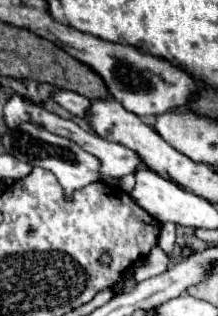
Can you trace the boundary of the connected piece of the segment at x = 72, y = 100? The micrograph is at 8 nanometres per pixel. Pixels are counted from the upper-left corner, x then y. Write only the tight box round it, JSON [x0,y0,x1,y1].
[52,91,90,117]

